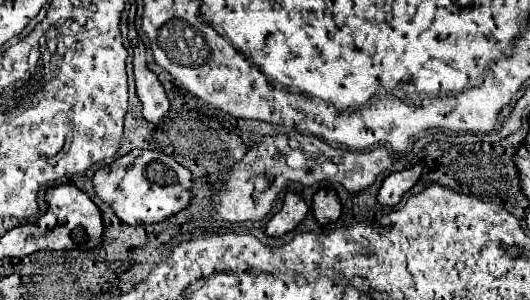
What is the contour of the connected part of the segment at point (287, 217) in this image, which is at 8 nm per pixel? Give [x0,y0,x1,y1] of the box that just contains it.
[265,192,309,238]

